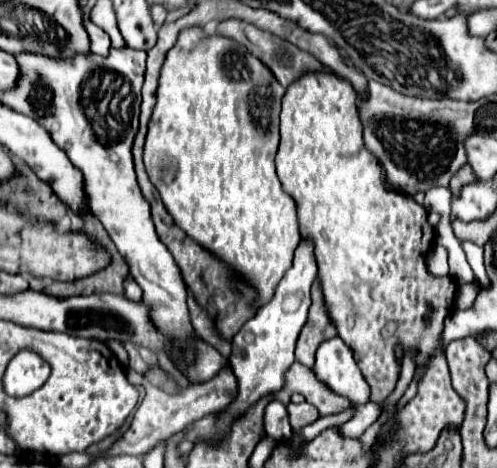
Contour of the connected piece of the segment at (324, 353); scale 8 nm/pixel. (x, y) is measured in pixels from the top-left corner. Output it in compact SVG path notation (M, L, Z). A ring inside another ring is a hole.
M339 337L321 343L315 355L313 373L333 393L345 395L351 403L369 401L369 385L365 383L351 349Z

